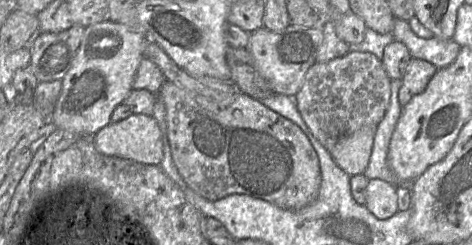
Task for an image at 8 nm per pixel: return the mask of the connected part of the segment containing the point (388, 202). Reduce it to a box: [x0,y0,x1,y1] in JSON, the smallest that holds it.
[365,179,398,220]

